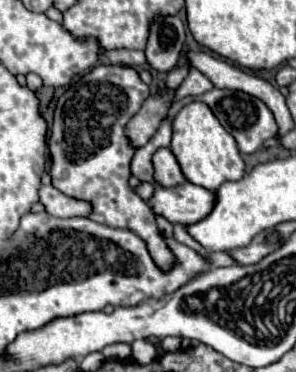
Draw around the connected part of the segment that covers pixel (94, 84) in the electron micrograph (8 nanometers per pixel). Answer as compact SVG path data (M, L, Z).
M124 65L94 67L80 81L70 85L58 99L54 109L54 123L48 139L50 157L54 159L50 165L50 175L54 175L52 185L68 197L78 197L84 193L86 199L92 199L94 191L100 189L98 201L90 203L92 213L88 215L88 219L136 233L140 239L144 239L144 243L148 243L146 247L156 267L168 273L176 265L176 255L166 245L152 209L142 201L140 195L134 193L128 183L128 179L132 177L130 163L136 147L126 137L126 125L138 113L148 95L148 85L140 81L138 73L132 67Z

